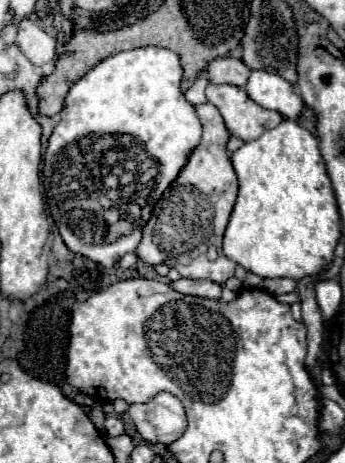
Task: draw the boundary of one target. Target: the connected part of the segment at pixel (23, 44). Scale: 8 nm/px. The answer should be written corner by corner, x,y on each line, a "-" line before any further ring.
23,19
19,23
19,35
17,35
17,43
21,47
21,51
35,63
35,65
43,65
49,63
57,57
57,41
53,35
49,35
47,31
43,31
41,27
37,27
33,21

